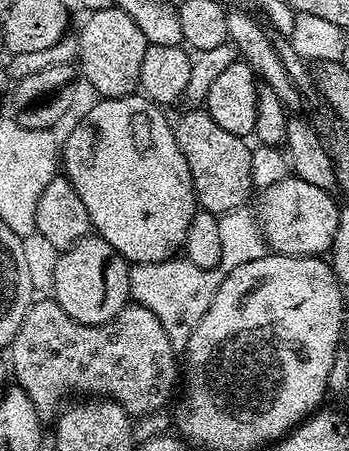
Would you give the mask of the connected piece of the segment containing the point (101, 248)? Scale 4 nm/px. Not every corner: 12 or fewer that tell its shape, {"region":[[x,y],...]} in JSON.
{"region":[[91,234],[56,262],[52,298],[81,324],[125,308],[130,264]]}

